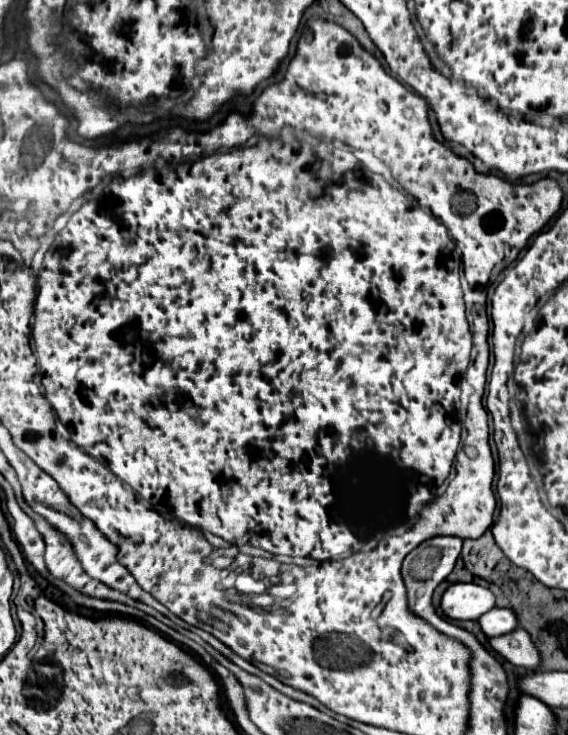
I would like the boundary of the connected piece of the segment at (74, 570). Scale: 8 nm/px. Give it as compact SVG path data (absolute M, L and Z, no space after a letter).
M34 512L34 524L40 530L40 534L44 536L44 542L46 542L44 560L46 560L48 570L56 578L62 578L64 582L68 582L76 590L82 590L84 594L90 594L90 596L96 596L96 598L110 598L110 600L126 602L130 606L148 608L146 604L142 604L138 600L132 600L128 594L112 590L106 584L90 578L86 574L86 570L82 570L82 564L78 562L74 546L70 544L70 540L62 532L58 532L50 522L46 522L46 518L42 518L38 512Z

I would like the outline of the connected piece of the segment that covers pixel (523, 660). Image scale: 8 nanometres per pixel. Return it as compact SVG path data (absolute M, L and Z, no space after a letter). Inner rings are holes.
M518 628L518 630L498 636L498 638L490 638L490 646L500 656L504 656L508 662L512 662L514 666L520 666L526 670L540 668L540 662L542 662L540 650L534 644L532 636L526 634L524 628Z

